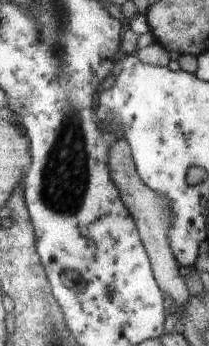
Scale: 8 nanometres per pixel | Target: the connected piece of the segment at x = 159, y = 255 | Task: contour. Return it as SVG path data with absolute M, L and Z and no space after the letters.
M124 136L114 143L110 149L109 158L110 174L113 175L113 181L117 183L118 190L121 191L122 200L129 207L137 223L142 242L145 243L150 260L153 266L153 273L158 286L164 292L166 299L172 303L168 308L168 315L173 315L176 319L176 326L180 320L184 320L182 310L190 304L191 294L189 284L185 276L180 274L180 264L174 256L171 247L169 232L175 219L175 210L173 209L173 200L164 193L150 188L138 174L135 167L135 160L132 154L131 146Z

